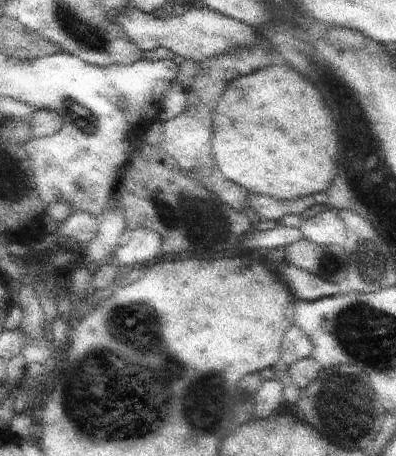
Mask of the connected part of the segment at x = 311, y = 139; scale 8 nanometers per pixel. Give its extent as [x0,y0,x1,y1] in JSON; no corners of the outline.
[212,60,340,201]

